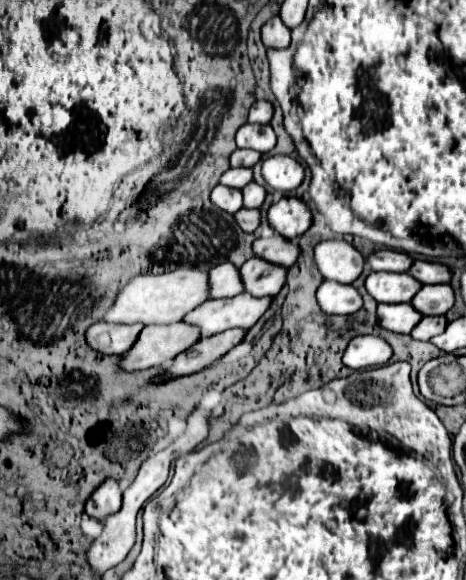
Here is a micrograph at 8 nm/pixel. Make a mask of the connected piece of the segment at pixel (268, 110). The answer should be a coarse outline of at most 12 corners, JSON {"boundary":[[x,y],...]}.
{"boundary":[[256,100],[250,108],[250,124],[268,124],[272,104]]}

